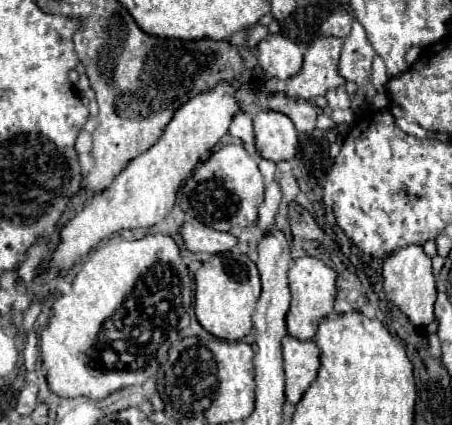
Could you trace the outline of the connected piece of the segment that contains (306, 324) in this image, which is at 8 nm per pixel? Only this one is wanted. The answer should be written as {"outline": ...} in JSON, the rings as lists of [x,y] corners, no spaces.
{"outline":[[[303,256],[297,258],[289,270],[289,284],[291,284],[291,308],[287,312],[287,332],[297,340],[313,340],[319,320],[329,316],[335,308],[337,296],[337,272],[323,264],[319,258]]]}

